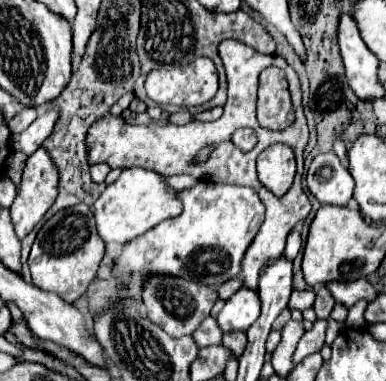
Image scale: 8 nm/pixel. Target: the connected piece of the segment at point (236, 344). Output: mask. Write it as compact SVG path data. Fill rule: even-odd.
M232 332L232 334L224 334L222 344L226 348L230 348L236 356L236 350L244 350L246 348L246 334L244 332Z

